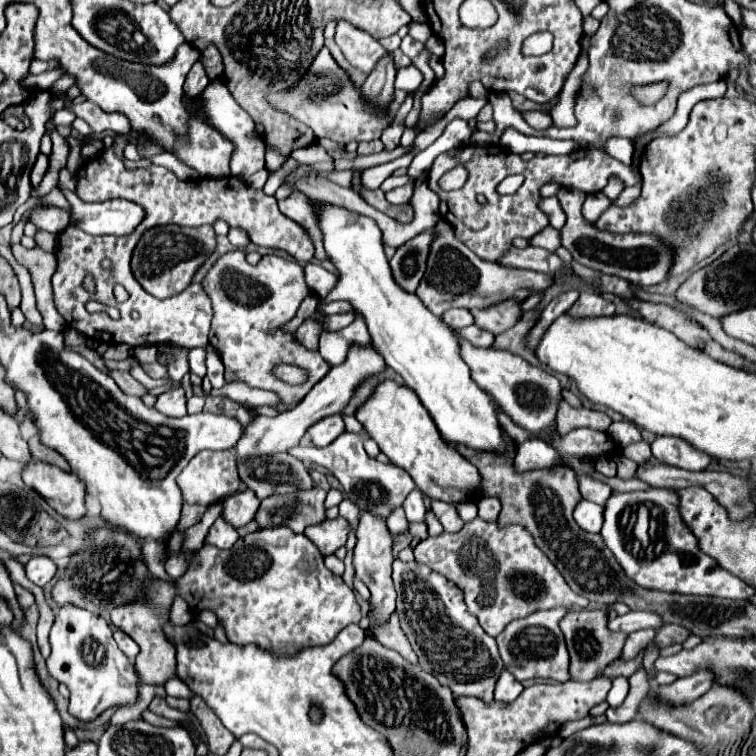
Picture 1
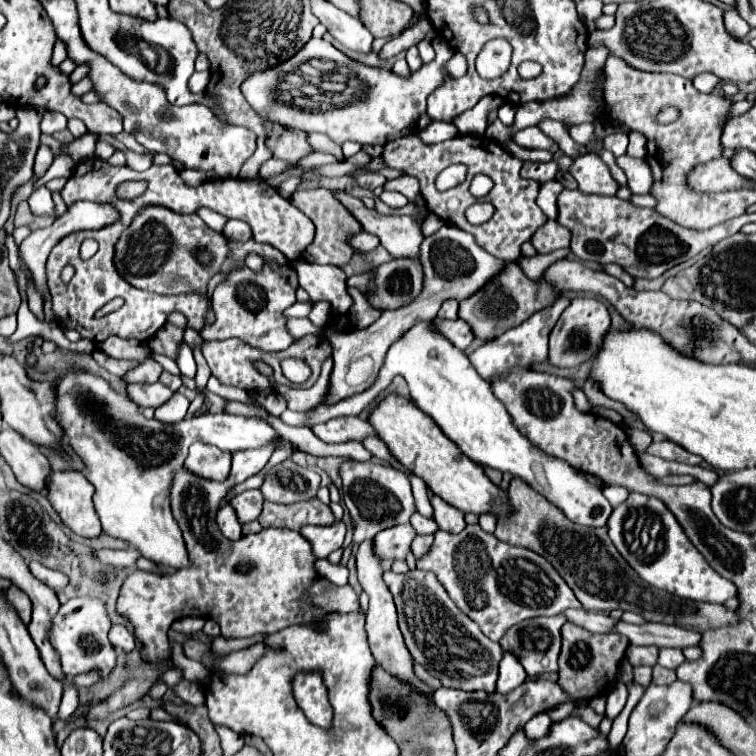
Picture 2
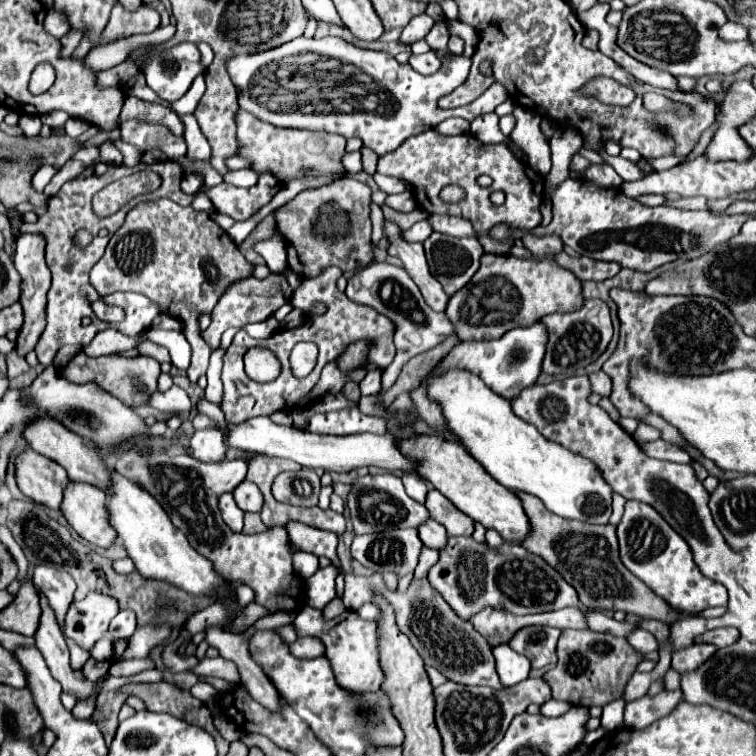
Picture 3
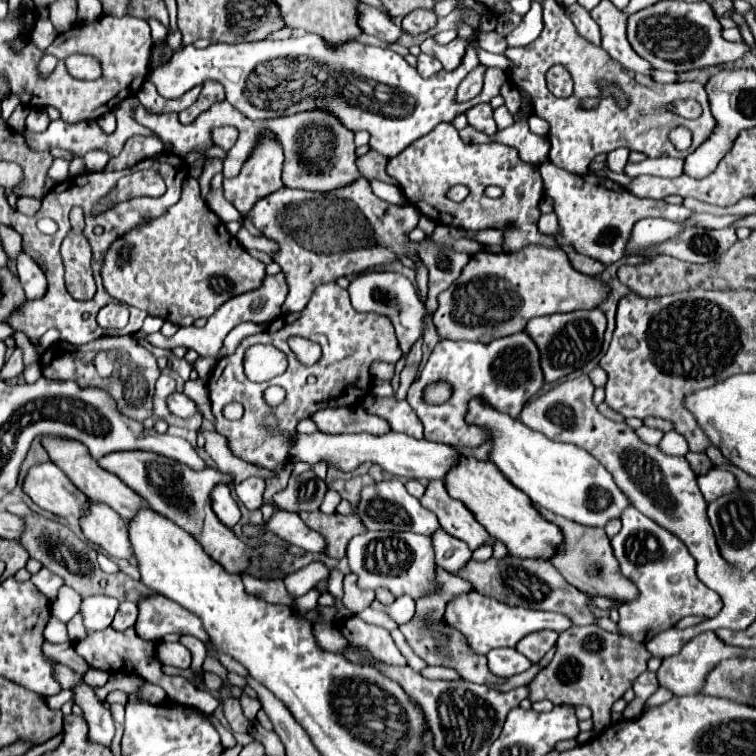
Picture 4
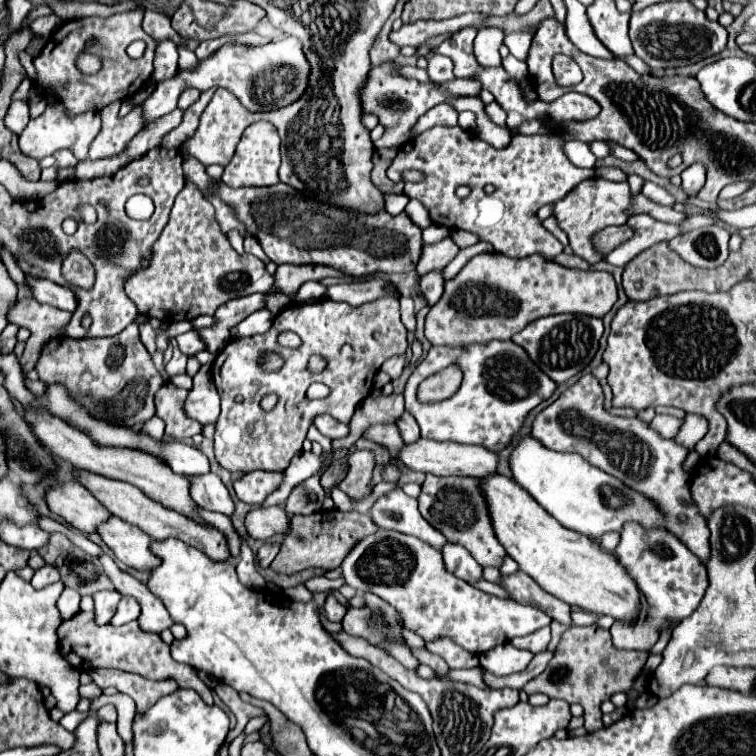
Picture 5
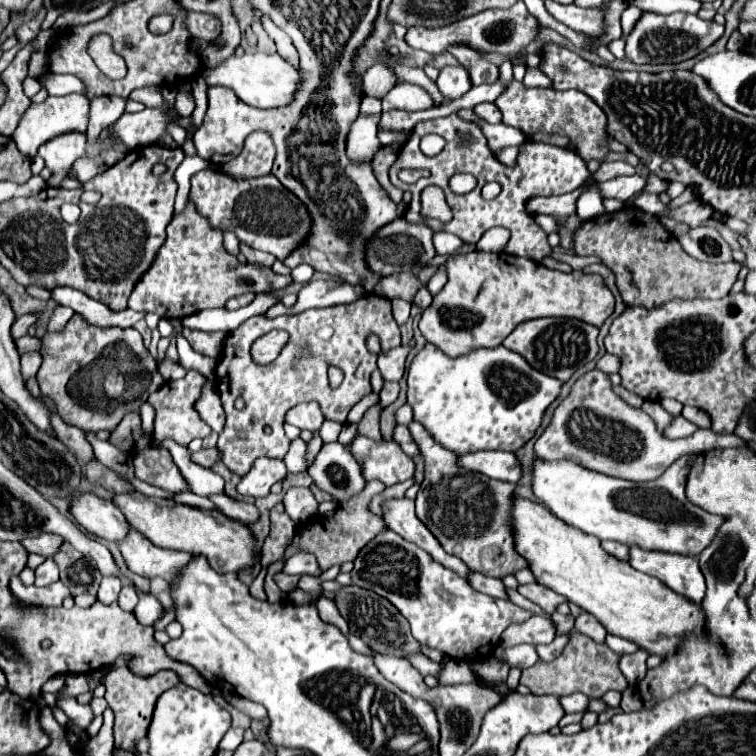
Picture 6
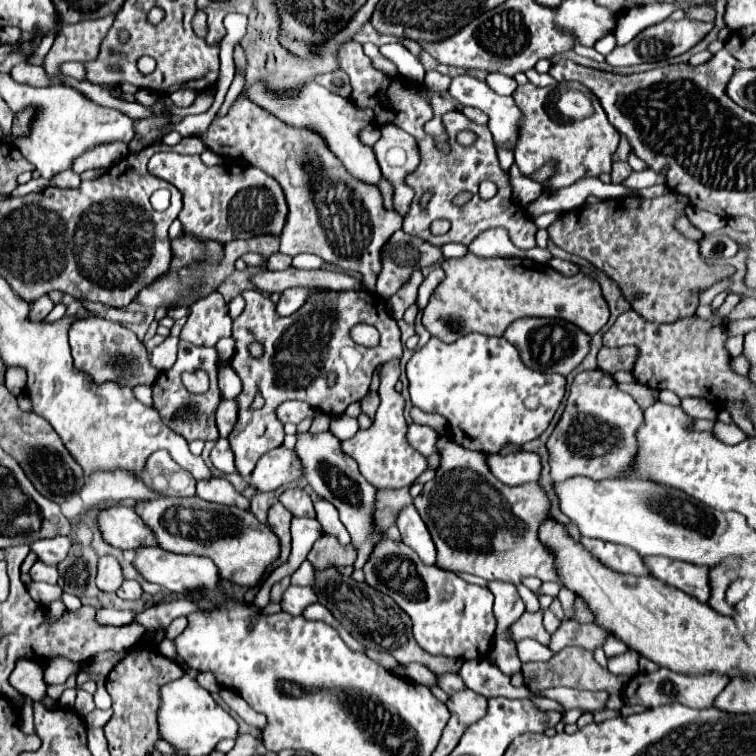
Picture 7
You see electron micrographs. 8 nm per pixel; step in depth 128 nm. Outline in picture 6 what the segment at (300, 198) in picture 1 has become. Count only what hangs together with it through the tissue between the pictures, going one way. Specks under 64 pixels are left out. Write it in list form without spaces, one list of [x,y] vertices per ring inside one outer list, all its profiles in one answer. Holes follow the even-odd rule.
[[[200,170],[190,178],[190,184],[188,198],[210,226],[220,228],[222,232],[234,232],[240,242],[270,252],[278,260],[284,260],[284,256],[288,256],[288,252],[292,252],[292,248],[296,248],[296,244],[308,234],[310,216],[306,208],[272,174],[236,178],[218,170]],[[398,218],[392,224],[380,228],[380,232],[372,238],[372,244],[368,244],[368,266],[382,276],[426,266],[432,262],[434,256],[436,250],[432,244],[430,228],[424,224],[408,224],[404,218]]]

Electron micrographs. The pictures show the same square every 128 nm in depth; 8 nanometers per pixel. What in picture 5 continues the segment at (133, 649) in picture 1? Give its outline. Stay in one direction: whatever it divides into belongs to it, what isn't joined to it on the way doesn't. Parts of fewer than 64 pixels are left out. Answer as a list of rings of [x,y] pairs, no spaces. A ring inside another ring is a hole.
[[[122,596],[120,604],[116,608],[116,614],[114,614],[114,618],[110,622],[114,626],[122,626],[122,624],[126,624],[130,620],[136,620],[138,616],[140,616],[140,604],[138,604],[138,600],[132,598],[132,596]]]

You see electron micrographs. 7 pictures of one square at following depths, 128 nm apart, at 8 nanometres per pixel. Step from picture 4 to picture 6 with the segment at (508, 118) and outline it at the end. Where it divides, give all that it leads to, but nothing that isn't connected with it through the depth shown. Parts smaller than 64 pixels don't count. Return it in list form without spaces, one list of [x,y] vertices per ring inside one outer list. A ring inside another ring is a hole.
[[[490,102],[478,104],[478,106],[474,106],[472,110],[474,110],[474,114],[476,114],[478,118],[482,118],[482,120],[488,122],[488,124],[498,124],[498,122],[502,120],[500,110],[498,110],[494,104],[490,104]]]

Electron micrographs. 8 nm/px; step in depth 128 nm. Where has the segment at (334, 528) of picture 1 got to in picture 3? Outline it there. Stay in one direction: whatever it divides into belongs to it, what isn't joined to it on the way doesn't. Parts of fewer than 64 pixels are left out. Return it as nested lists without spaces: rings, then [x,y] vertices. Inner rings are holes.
[[[296,520],[286,522],[284,528],[288,532],[290,542],[296,548],[300,548],[304,552],[312,552],[316,556],[326,556],[340,570],[340,560],[336,556],[336,544],[338,544],[338,536],[336,534],[326,532],[326,530],[316,530],[312,526],[296,522]]]

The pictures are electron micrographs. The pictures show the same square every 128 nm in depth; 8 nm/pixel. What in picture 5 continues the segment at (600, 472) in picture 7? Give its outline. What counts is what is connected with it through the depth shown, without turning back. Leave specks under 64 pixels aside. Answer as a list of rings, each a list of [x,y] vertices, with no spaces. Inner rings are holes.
[[[584,374],[562,396],[542,410],[532,426],[532,436],[556,452],[576,452],[592,466],[616,476],[630,488],[644,492],[668,512],[668,530],[678,536],[702,562],[708,558],[708,526],[690,498],[690,474],[682,470],[688,448],[662,438],[650,422],[638,416],[614,416],[604,408],[604,392],[594,374]]]

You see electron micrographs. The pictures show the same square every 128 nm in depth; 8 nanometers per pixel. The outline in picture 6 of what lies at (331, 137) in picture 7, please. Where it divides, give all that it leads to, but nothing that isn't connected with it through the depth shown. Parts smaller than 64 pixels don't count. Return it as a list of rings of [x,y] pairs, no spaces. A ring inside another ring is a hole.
[[[254,52],[244,56],[230,56],[228,60],[224,60],[224,64],[220,64],[220,68],[206,70],[204,80],[210,86],[220,84],[232,88],[236,96],[240,96],[240,100],[254,108],[282,108],[292,102],[294,90],[300,84],[300,72],[284,62],[278,54]],[[360,114],[346,138],[346,154],[354,164],[370,164],[380,150],[377,128],[381,114]]]

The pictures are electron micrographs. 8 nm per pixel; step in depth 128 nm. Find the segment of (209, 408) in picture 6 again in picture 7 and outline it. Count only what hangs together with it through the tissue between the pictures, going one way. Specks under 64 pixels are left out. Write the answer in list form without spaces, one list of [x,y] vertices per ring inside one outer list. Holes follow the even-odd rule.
[[[222,400],[216,410],[216,424],[222,438],[228,438],[238,422],[238,404],[236,400]]]

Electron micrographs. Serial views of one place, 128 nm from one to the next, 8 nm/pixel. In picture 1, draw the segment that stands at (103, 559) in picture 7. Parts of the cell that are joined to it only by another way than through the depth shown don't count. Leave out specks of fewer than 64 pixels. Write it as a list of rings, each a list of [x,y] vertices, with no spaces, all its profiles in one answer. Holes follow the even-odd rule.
[[[60,606],[50,630],[52,654],[46,660],[48,672],[70,688],[70,714],[78,720],[94,720],[110,706],[126,706],[136,700],[138,676],[132,662],[116,646],[110,624],[90,610]],[[100,656],[100,660],[98,660]]]

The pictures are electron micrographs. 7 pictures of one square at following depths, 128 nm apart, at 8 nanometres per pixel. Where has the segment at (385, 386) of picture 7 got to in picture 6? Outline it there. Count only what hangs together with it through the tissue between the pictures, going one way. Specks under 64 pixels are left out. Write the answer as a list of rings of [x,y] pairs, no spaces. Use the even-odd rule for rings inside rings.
[[[398,346],[390,352],[382,352],[378,356],[378,370],[384,380],[400,380],[404,374],[404,362],[410,346]],[[356,436],[350,442],[350,452],[360,464],[364,480],[380,480],[384,486],[392,486],[412,478],[416,472],[414,460],[402,452],[396,440]]]

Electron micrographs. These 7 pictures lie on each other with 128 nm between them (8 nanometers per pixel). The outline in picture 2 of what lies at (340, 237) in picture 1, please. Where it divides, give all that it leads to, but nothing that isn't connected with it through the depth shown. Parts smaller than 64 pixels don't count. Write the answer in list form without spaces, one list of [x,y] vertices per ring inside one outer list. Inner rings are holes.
[[[360,232],[360,234],[354,236],[354,240],[350,240],[350,244],[352,244],[352,248],[354,248],[356,252],[370,252],[370,250],[374,250],[380,242],[378,242],[378,236],[372,236],[372,234],[368,234],[368,232]],[[430,322],[416,324],[390,346],[386,360],[376,376],[376,382],[364,392],[348,396],[336,404],[320,404],[320,408],[304,414],[284,410],[280,420],[292,426],[314,426],[338,416],[358,416],[380,392],[388,388],[388,384],[392,382],[392,374],[402,374],[406,378],[412,402],[422,412],[426,412],[472,462],[500,470],[502,474],[508,472],[514,478],[524,480],[532,490],[540,492],[548,502],[560,508],[564,516],[576,524],[606,526],[608,516],[612,514],[612,506],[604,498],[602,490],[594,486],[580,470],[572,468],[566,460],[556,458],[532,444],[516,428],[506,406],[494,396],[492,386],[482,380],[480,374],[472,368],[466,354],[444,340],[444,336],[434,332],[430,328]]]

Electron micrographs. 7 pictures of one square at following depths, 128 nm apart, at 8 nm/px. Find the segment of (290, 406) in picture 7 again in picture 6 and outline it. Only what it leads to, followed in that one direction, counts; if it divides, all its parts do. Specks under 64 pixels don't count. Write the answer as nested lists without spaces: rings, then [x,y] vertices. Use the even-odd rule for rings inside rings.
[[[304,402],[304,404],[298,404],[288,410],[286,422],[314,432],[314,430],[320,430],[320,426],[324,422],[324,414],[316,402]]]

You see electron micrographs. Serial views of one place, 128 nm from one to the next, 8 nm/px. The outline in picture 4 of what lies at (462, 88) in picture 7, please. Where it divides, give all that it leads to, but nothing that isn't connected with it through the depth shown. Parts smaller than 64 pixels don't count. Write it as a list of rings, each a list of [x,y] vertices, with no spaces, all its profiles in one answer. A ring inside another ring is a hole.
[[[428,54],[418,56],[418,74],[422,78],[430,78],[432,74],[436,74],[440,70],[442,70],[442,64],[434,56],[428,56]]]

